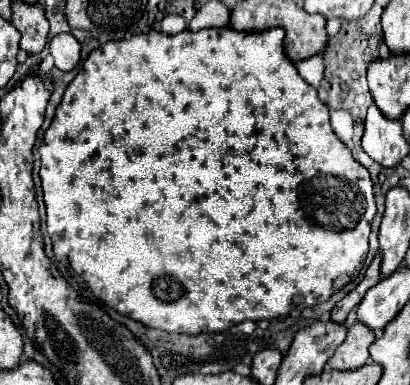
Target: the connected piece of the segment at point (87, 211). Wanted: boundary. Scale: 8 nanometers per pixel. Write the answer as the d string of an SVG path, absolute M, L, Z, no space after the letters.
M207 28L207 30L199 30L199 32L189 32L183 30L179 34L163 34L157 30L149 30L147 34L137 34L131 40L117 40L117 42L105 42L103 46L95 48L87 60L83 62L79 74L69 82L61 104L57 106L55 112L55 120L49 126L49 130L45 132L43 144L39 148L41 154L41 182L43 182L43 196L45 196L45 206L47 206L47 230L49 236L53 240L53 250L55 256L59 260L67 258L69 266L73 268L73 272L77 274L79 282L89 288L97 298L101 298L107 306L115 308L119 314L125 314L149 328L159 328L165 332L185 332L185 334L201 334L201 332L221 332L227 330L232 325L241 324L243 320L273 320L279 316L289 314L291 310L303 310L309 306L315 306L319 300L329 300L331 294L335 294L337 290L341 290L347 282L351 282L359 270L363 268L363 258L367 256L369 244L369 232L371 232L371 220L375 216L375 200L373 200L373 184L369 178L369 172L365 166L361 166L353 156L351 150L335 136L331 124L329 124L329 110L327 106L319 100L317 90L309 84L305 84L305 80L301 80L297 68L293 66L293 62L285 56L283 52L283 28L271 28L271 30L263 30L263 32L237 32L233 28Z

